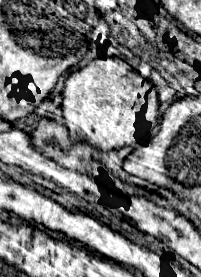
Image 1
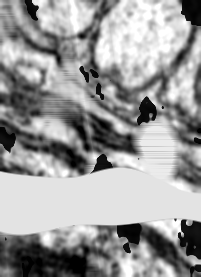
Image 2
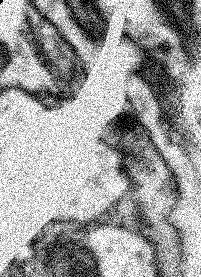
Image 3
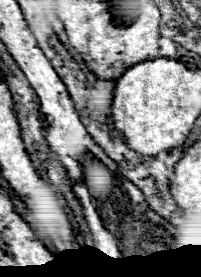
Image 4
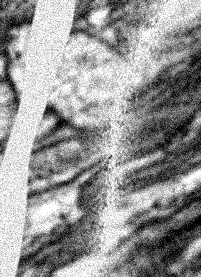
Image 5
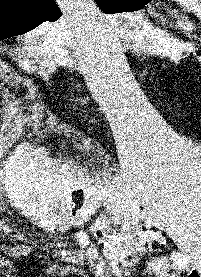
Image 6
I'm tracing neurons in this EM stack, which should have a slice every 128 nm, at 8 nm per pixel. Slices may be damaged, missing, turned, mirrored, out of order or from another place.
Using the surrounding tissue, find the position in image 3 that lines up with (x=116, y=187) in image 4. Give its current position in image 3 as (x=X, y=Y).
(x=189, y=198)

